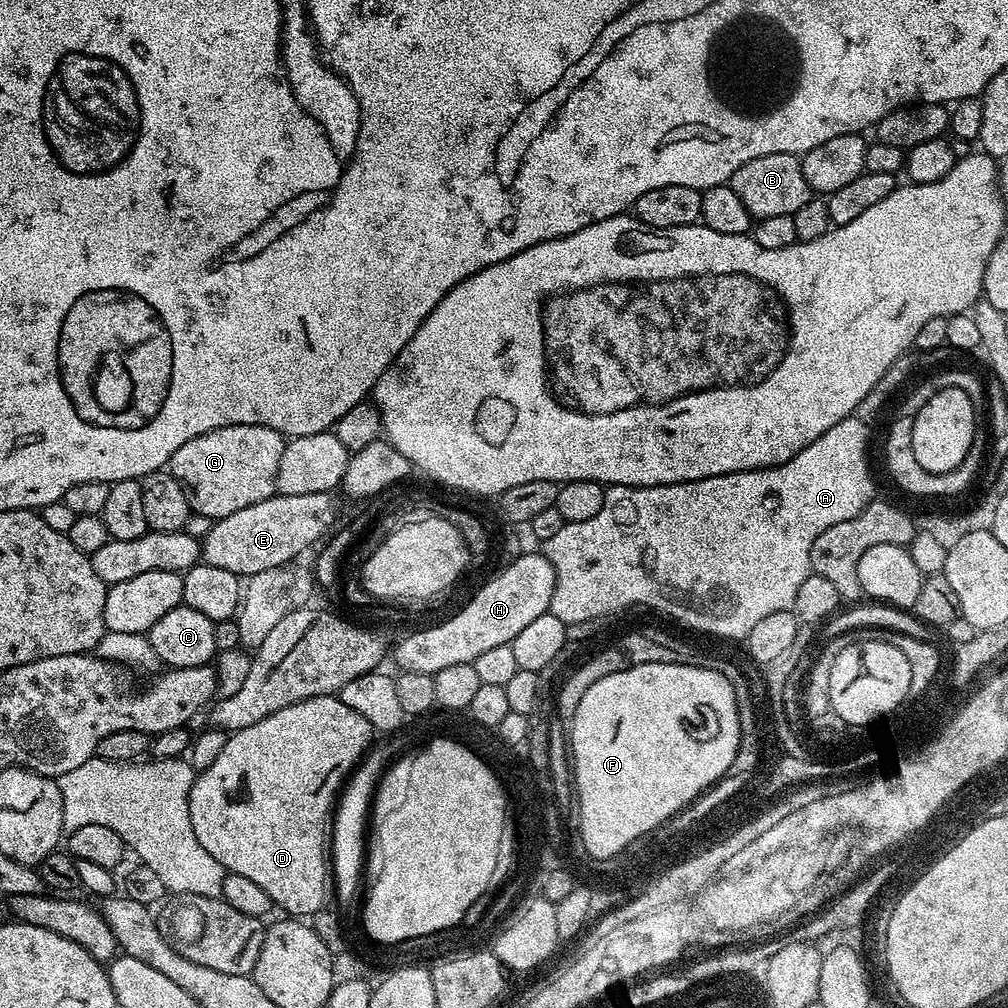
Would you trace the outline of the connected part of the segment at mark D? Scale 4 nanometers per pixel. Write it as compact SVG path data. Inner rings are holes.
M313 696L311 700L262 718L262 722L254 726L231 733L228 736L232 744L230 752L234 752L236 760L244 758L244 770L250 770L238 772L236 780L238 790L246 790L248 778L248 806L232 806L236 820L224 816L224 820L192 823L200 845L224 869L256 883L276 908L285 908L283 911L289 917L311 917L326 904L324 891L330 888L326 825L346 777L365 755L370 735L362 714L348 708L348 720L336 716L332 698ZM303 732L308 735L309 749L300 745Z

